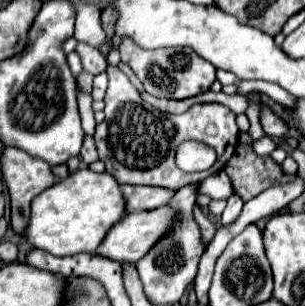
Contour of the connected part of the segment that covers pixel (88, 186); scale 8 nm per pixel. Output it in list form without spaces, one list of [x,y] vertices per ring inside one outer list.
[[[80,168],[66,180],[56,182],[32,200],[30,224],[26,240],[30,246],[42,248],[54,256],[70,256],[78,252],[96,252],[106,234],[126,214],[126,200],[112,174],[96,174],[90,168]]]

